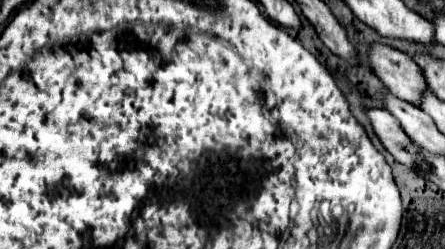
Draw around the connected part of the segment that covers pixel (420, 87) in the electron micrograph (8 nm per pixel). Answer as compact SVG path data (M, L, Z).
M374 45L368 61L392 95L420 107L416 97L428 89L428 83L424 83L424 73L420 73L420 67L414 63L414 59L388 45Z

